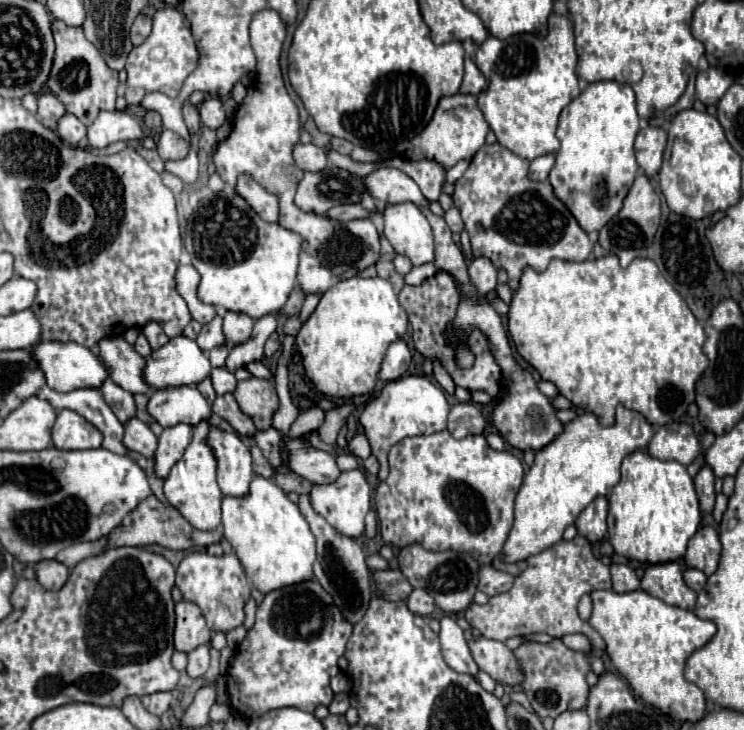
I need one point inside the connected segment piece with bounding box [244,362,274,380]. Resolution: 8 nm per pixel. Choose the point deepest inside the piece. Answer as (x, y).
(258, 369)

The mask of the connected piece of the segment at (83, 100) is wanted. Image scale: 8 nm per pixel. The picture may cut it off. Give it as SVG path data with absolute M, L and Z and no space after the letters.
M54 20L51 29L56 42L54 66L48 80L48 88L52 90L52 94L62 100L66 110L74 114L84 126L92 124L92 120L96 120L102 110L116 110L118 72L108 68L106 60L100 56L100 50L84 36L82 28L74 28L60 20Z

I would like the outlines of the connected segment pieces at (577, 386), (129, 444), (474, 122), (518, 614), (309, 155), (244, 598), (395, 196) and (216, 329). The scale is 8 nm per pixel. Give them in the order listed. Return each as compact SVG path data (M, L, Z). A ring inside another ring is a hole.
M608 254L604 258L598 258L598 260L584 260L584 262L552 260L548 270L544 270L540 274L534 272L532 268L526 268L522 278L520 278L520 286L518 286L518 290L516 290L514 298L512 298L512 304L510 304L508 332L512 336L512 342L514 342L516 350L518 350L518 354L530 366L534 366L544 380L550 380L552 384L556 384L558 392L562 396L566 396L576 408L586 410L586 412L590 410L592 414L596 414L602 424L614 424L614 408L616 408L616 404L624 404L626 408L632 408L632 410L640 412L648 420L648 424L652 424L652 426L664 426L668 422L680 420L686 414L688 406L694 402L696 380L708 368L708 358L702 352L702 346L704 346L704 340L706 340L702 326L698 324L698 320L690 312L690 308L684 302L684 298L666 282L666 278L660 274L658 266L648 258L632 260L632 264L628 268L620 268L618 258L612 256L612 254Z
M132 418L132 420L124 422L124 446L130 452L138 452L146 458L152 458L154 450L158 446L158 440L152 434L152 430L148 428L148 424L140 422L138 418Z
M454 94L444 96L438 102L438 108L430 120L430 124L414 138L398 145L399 155L406 156L408 160L432 160L438 162L444 170L452 168L460 160L472 160L474 154L484 146L486 134L490 126L484 120L484 114L476 106L476 96L470 94Z
M584 536L572 540L560 540L552 548L528 558L528 568L514 580L514 586L498 596L492 596L488 604L470 604L464 618L472 628L478 628L484 638L500 640L512 636L526 636L532 632L546 632L552 638L582 632L592 640L594 654L600 656L606 648L602 636L578 614L578 600L586 592L610 590L610 568L594 558L592 546Z
M298 144L294 148L294 160L296 166L302 168L304 172L320 172L328 166L328 158L326 152L314 144Z
M190 552L176 568L176 586L184 600L200 606L210 630L230 632L244 624L244 604L248 602L252 588L236 554L212 556L208 552Z
M380 166L378 170L370 172L364 178L364 186L366 186L366 192L374 200L380 200L384 204L400 204L400 202L412 202L416 206L428 204L436 216L444 216L444 210L440 208L440 204L438 202L432 202L432 204L426 202L422 192L418 190L416 182L396 168Z
M218 315L207 325L203 326L198 338L196 338L196 344L204 352L208 352L208 350L212 350L212 348L216 348L216 346L220 346L224 342L226 342L226 338L222 334L222 318Z

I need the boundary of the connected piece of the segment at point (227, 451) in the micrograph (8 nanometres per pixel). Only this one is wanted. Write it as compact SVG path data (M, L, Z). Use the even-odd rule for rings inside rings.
M210 426L208 446L218 460L218 486L224 496L244 496L252 482L252 458L236 432Z

